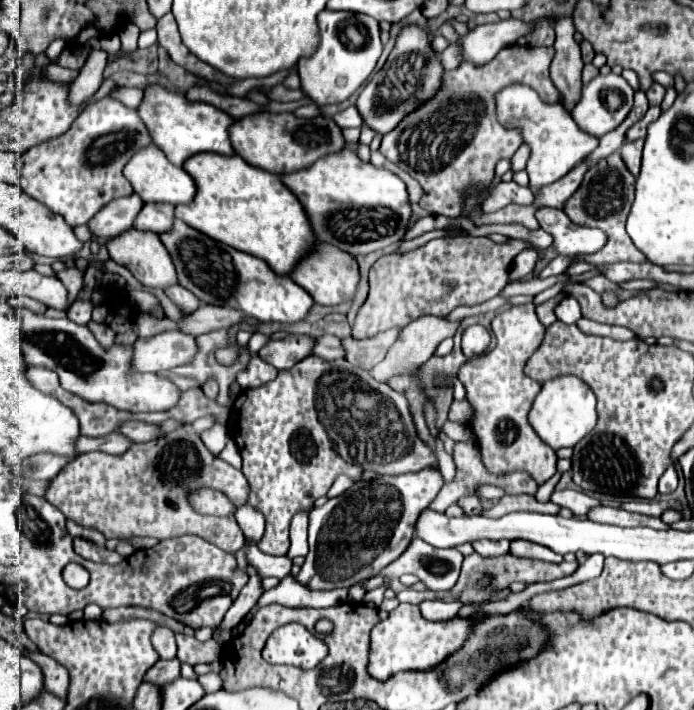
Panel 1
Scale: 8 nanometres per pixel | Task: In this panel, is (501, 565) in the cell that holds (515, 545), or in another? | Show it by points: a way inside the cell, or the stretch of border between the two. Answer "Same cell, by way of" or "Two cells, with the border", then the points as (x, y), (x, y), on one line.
Two cells, with the border (509, 551), (512, 554), (514, 554), (514, 556), (519, 557), (538, 559), (553, 563), (560, 563), (563, 561)

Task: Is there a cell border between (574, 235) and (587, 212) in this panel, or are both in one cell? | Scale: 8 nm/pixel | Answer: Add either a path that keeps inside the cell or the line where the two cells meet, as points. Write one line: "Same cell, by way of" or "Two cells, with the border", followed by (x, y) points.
Two cells, with the border (563, 209), (574, 224), (599, 228), (607, 234), (607, 244), (602, 248), (602, 251), (592, 255), (577, 255), (576, 257)

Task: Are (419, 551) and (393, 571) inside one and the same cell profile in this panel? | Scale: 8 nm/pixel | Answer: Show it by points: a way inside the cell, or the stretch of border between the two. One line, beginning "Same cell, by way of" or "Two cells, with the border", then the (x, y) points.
Same cell, by way of (405, 560)

